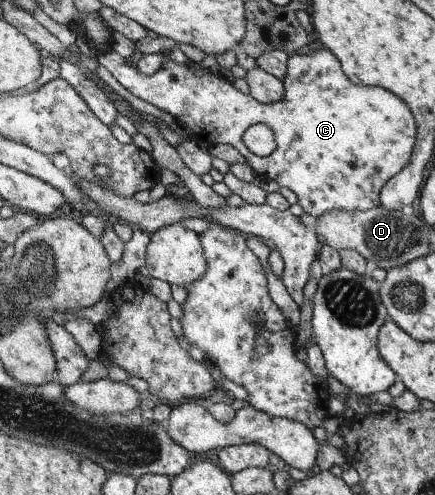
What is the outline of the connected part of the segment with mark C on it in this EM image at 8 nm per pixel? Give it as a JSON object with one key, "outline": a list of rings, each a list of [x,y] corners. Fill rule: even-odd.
{"outline":[[[327,48],[309,53],[291,54],[287,61],[287,75],[282,83],[285,93],[277,101],[262,103],[251,95],[235,89],[232,83],[219,73],[213,74],[192,63],[175,64],[169,60],[152,76],[132,67],[114,51],[96,54],[101,66],[105,66],[115,80],[137,96],[175,117],[189,132],[189,136],[205,148],[225,143],[234,146],[244,157],[254,174],[261,180],[273,180],[295,192],[304,212],[318,217],[327,211],[341,209],[345,212],[366,211],[380,204],[380,192],[385,183],[408,165],[413,152],[418,126],[413,112],[396,94],[378,86],[356,85],[342,71],[339,59]],[[264,124],[274,132],[275,150],[266,157],[248,154],[244,146],[244,132],[253,125]]]}

